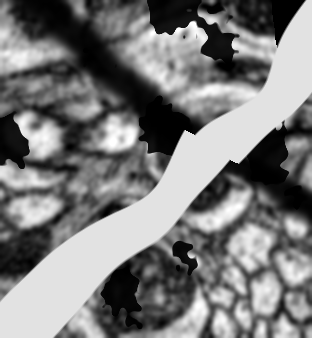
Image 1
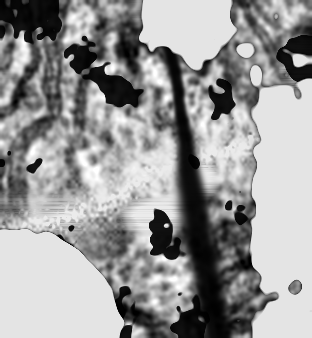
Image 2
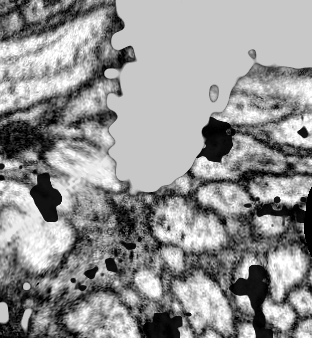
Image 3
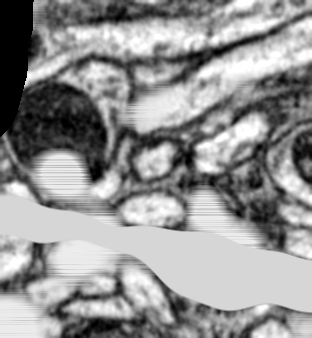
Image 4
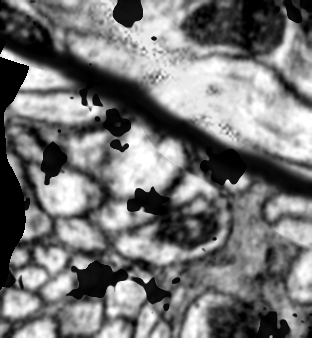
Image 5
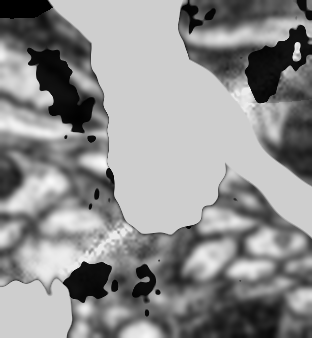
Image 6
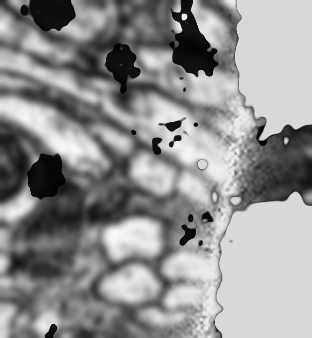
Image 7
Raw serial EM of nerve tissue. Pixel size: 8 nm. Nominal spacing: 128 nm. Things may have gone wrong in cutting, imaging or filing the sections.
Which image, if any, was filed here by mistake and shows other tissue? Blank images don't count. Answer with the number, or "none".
2

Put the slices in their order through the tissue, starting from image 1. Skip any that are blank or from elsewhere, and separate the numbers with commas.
1, 5, 3, 6, 4, 7

